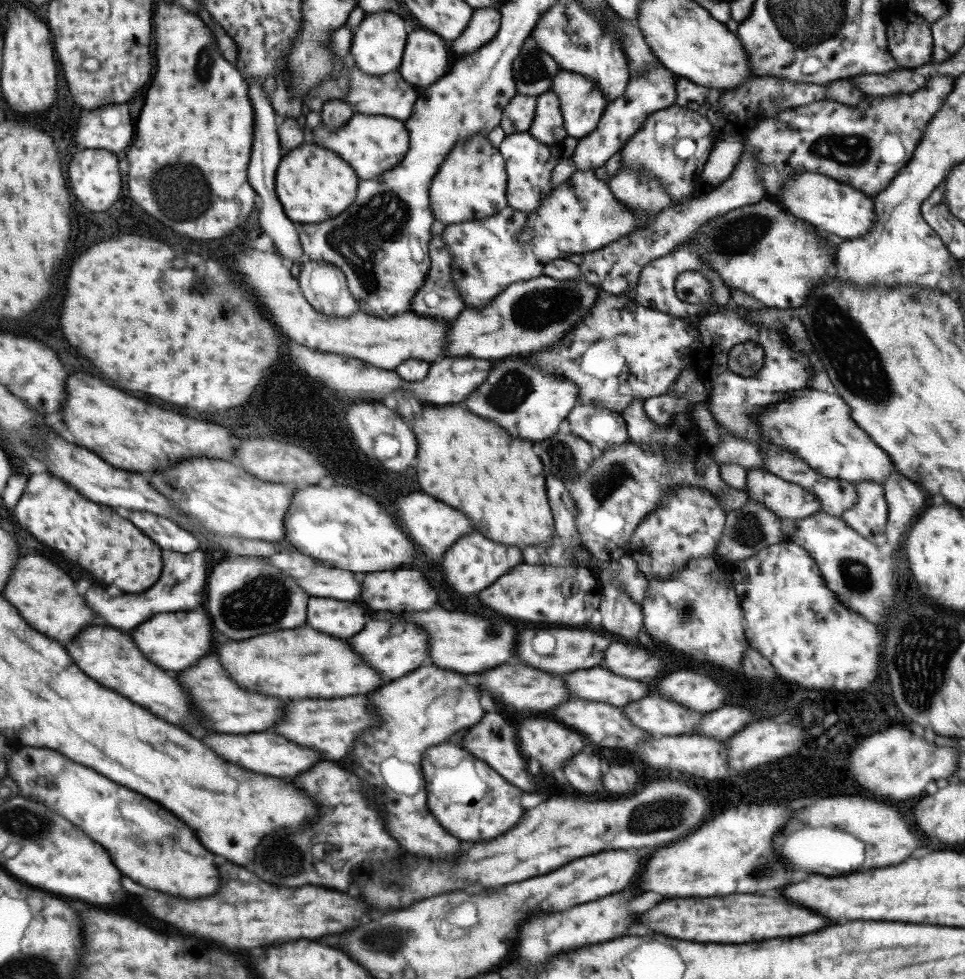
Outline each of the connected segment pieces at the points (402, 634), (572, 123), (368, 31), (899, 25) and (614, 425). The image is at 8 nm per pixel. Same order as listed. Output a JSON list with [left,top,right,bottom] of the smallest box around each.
[[349,620,425,682],[550,69,609,140],[348,12,405,76],[885,16,932,68],[563,402,628,452]]

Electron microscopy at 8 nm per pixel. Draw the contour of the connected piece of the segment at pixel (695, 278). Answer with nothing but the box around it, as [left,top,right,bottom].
[674,271,712,303]

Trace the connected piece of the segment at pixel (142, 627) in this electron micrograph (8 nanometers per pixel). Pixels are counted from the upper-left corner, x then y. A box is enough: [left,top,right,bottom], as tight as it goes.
[131,612,213,670]

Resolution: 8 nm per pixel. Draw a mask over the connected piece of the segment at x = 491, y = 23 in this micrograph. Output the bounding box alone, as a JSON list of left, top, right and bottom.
[447,7,499,56]

